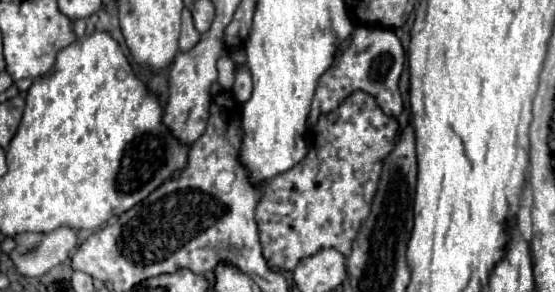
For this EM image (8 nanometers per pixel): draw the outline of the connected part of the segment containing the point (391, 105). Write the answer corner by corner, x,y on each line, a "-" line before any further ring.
359,26
353,34
351,46
339,54
335,60
335,66
325,72
319,80
319,88
313,98
311,114
309,114
309,126
315,126
321,114
327,114
331,110
337,110
341,102
353,92
353,90
363,90
371,94
377,102
377,106
387,114
387,116
399,116
403,110
403,100
399,94
399,76
403,70
405,62
405,52
401,48
399,38
391,30
383,28
371,28
371,26

